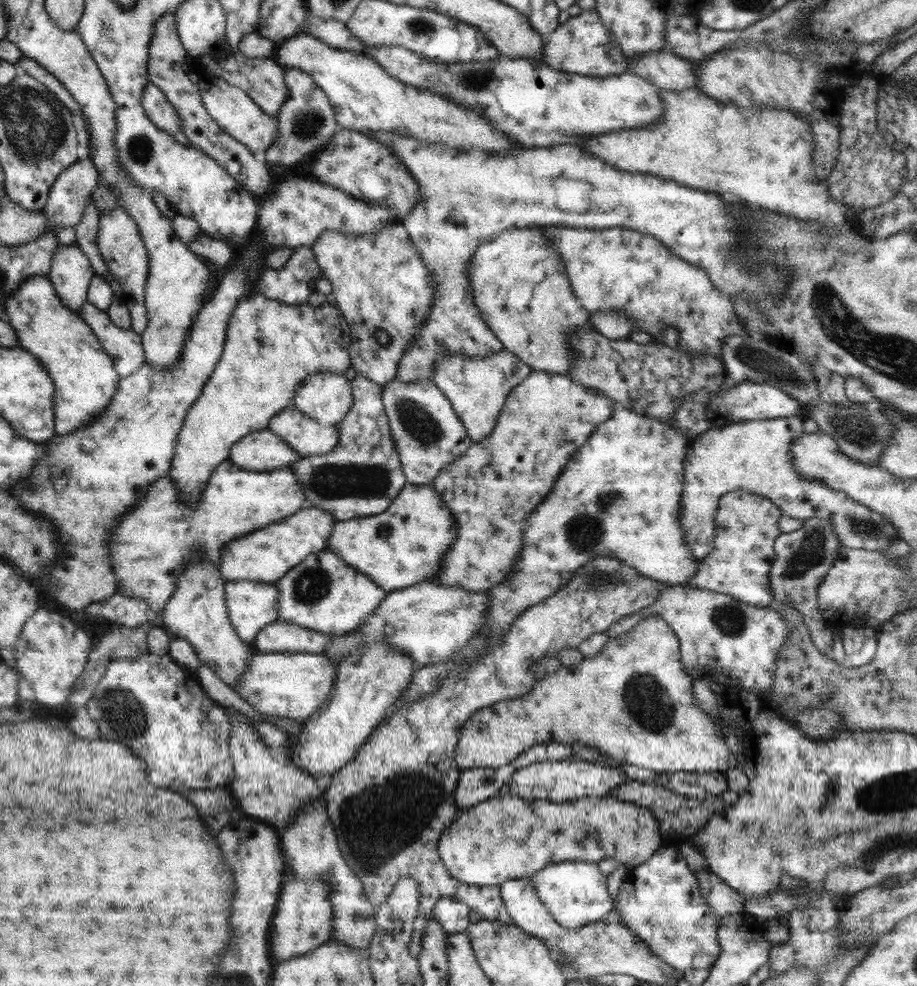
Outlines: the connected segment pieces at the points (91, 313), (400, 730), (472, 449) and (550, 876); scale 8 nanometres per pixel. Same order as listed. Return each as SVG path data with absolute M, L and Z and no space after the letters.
M85 301L76 311L81 321L91 329L102 349L110 356L119 378L129 376L144 362L139 335L130 328L117 328L109 321L105 311Z
M597 556L593 562L589 562L587 565L580 566L579 569L575 569L573 574L568 578L567 586L561 586L561 590L557 590L553 596L545 598L542 601L537 602L536 605L528 606L525 610L522 610L512 621L511 624L506 628L502 639L500 640L500 645L491 645L488 648L488 651L481 655L481 658L473 660L467 668L461 668L461 670L453 671L449 673L446 677L443 677L440 680L440 683L436 686L436 689L428 695L421 697L420 700L417 699L412 703L397 703L395 708L391 710L386 718L384 718L377 726L376 729L368 736L368 739L359 745L356 755L353 757L352 761L345 763L336 773L332 774L331 782L329 782L329 787L321 794L321 800L325 807L325 812L327 812L327 817L331 821L338 849L340 850L343 860L347 863L347 866L352 870L353 874L357 875L357 878L361 881L365 896L367 900L376 908L376 906L382 905L385 902L385 899L388 897L392 886L399 879L411 879L417 885L419 891L419 900L417 912L413 921L413 932L410 936L410 941L408 942L408 953L416 958L417 954L421 950L421 939L422 934L425 930L426 922L432 914L433 905L437 902L437 899L443 897L451 897L457 902L462 902L466 904L473 912L476 912L481 919L485 916L485 920L497 921L501 924L512 924L511 919L508 917L507 911L503 906L501 897L499 896L499 887L498 885L493 886L480 886L477 885L468 885L462 883L461 881L456 881L455 878L451 877L447 872L447 869L443 866L439 855L437 854L437 841L441 836L441 833L447 828L453 821L456 816L456 808L454 793L456 790L456 784L458 781L458 771L459 768L455 764L454 759L454 749L456 748L456 742L458 739L458 734L460 733L463 723L475 712L477 709L489 706L495 702L505 700L506 698L517 698L518 696L523 696L526 692L529 692L529 689L532 687L532 684L536 681L535 676L527 665L529 663L539 663L543 661L543 657L546 654L552 654L557 656L566 648L578 648L579 644L583 642L589 635L595 633L604 633L605 630L609 628L609 625L612 625L613 622L621 620L627 614L631 614L634 611L641 610L653 604L657 595L659 595L660 588L664 586L664 583L659 581L647 578L646 576L641 576L635 569L621 564L619 560L615 558L609 558L609 556Z
M530 371L514 386L501 407L493 430L479 441L470 441L467 450L442 468L432 480L431 488L449 509L457 526L457 539L443 558L463 558L443 560L443 566L440 566L438 574L434 574L433 582L477 594L489 591L512 574L521 550L521 535L527 517L533 514L534 507L545 498L567 461L593 429L610 417L614 405L600 390L581 386L567 375Z
M563 861L550 864L533 873L528 879L537 898L543 903L543 906L553 917L553 920L567 930L573 930L580 926L594 923L608 913L614 906L614 902L609 898L608 890L606 890L606 875L598 869L596 863Z

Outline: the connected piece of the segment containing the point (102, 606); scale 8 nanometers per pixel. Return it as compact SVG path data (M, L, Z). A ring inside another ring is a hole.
M115 590L107 599L91 602L83 613L93 617L106 618L127 628L138 627L155 615L139 598L127 598L121 590Z

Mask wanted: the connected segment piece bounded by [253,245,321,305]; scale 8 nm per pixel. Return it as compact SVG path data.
M303 245L292 250L279 270L262 269L253 292L286 305L306 304L307 282L321 277L311 247Z

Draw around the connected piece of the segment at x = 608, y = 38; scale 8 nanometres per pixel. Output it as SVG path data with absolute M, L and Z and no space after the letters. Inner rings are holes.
M581 9L575 17L557 25L551 32L542 36L541 59L543 66L583 77L614 77L626 72L627 61L612 35L601 24L598 14L592 10Z

